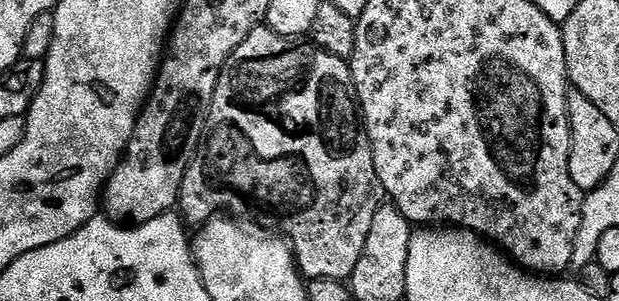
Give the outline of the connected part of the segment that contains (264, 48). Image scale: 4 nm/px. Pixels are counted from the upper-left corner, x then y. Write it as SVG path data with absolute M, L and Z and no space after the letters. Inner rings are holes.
M263 23L250 32L248 39L244 39L244 43L236 47L236 51L232 51L225 67L218 74L216 95L212 95L208 128L201 145L198 146L198 153L192 159L182 180L182 192L177 208L180 210L183 222L190 227L205 225L219 211L230 211L234 205L230 196L234 196L238 201L255 201L266 209L275 209L276 212L283 213L281 232L287 238L294 237L294 241L292 240L294 259L298 262L298 272L303 278L307 282L316 279L346 281L352 275L352 271L356 271L356 263L360 263L360 255L364 255L364 243L368 243L368 230L372 227L372 219L376 211L384 204L384 194L380 179L376 175L376 163L372 159L372 143L368 139L358 108L358 92L354 86L347 58L328 55L324 50L310 43L302 44L306 43L298 39L282 37L276 31L272 31L269 25Z

